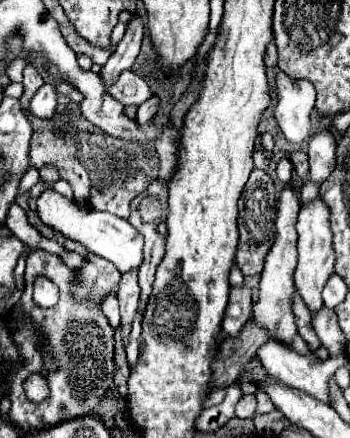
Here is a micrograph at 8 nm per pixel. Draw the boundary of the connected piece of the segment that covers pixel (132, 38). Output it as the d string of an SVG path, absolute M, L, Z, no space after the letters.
M134 16L130 22L128 22L128 30L126 30L126 36L120 40L120 44L116 46L116 52L110 56L108 64L102 68L100 76L108 82L108 84L114 84L118 80L118 76L128 70L138 52L140 52L140 44L142 44L142 36L144 36L144 22L140 16Z

